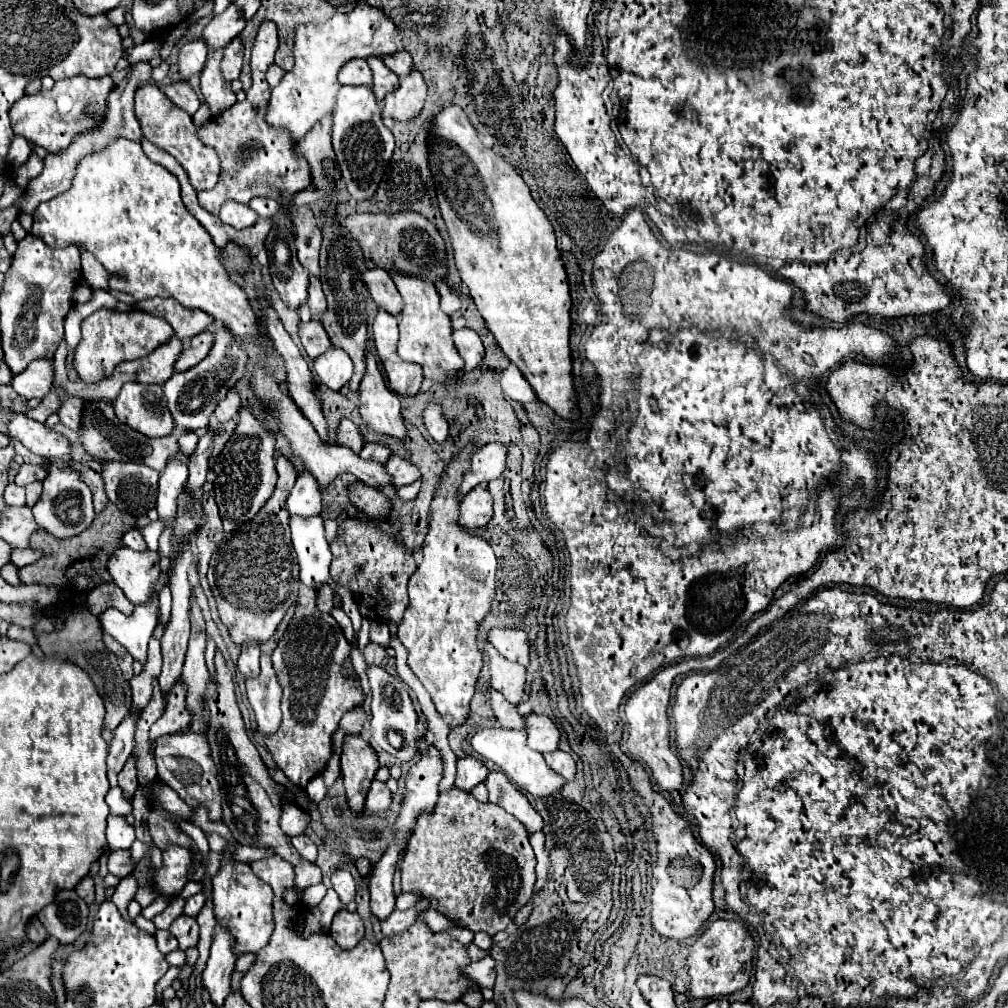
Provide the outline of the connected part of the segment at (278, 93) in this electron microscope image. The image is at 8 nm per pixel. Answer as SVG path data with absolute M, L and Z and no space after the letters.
M359 2L349 14L337 14L325 24L299 24L295 28L295 66L289 70L279 86L271 90L265 122L271 128L283 128L297 144L305 134L327 114L333 112L339 90L337 72L351 58L385 56L399 50L399 32L383 10Z

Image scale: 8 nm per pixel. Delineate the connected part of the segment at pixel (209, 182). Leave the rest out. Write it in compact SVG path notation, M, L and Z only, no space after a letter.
M145 84L145 86L137 88L135 116L141 124L143 136L149 138L159 148L163 148L165 152L169 152L185 168L185 172L189 174L189 180L191 180L195 190L209 190L217 184L217 178L219 178L219 158L217 158L217 154L213 154L213 148L205 146L197 138L197 130L195 130L195 124L193 124L191 116L183 114L181 108L173 106L173 102L169 102L169 98L161 92L159 86Z

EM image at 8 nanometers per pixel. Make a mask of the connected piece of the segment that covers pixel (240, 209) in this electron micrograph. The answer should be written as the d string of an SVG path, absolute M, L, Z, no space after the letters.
M227 200L227 202L221 206L219 218L221 218L223 224L233 226L235 230L243 230L243 228L253 226L259 216L257 216L247 204L237 204L237 202L233 202L233 200Z

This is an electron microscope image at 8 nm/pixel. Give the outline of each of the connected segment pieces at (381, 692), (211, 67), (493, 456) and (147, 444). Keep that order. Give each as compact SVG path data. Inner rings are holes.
M367 666L367 678L369 678L369 686L371 686L371 718L369 718L369 722L371 722L373 742L377 742L383 750L393 754L395 758L401 758L401 762L411 762L417 756L419 730L417 730L417 712L411 704L409 692L405 690L405 684L399 678L391 676L387 670L383 670L381 666ZM387 730L395 730L405 738L401 750L393 748L387 742Z
M215 50L207 58L205 68L201 72L201 92L203 92L205 104L211 110L211 116L223 114L237 102L235 92L231 90L231 84L221 78L219 62L221 62L221 50Z
M497 442L477 448L471 454L471 468L463 476L463 482L459 486L459 496L471 492L481 482L499 478L501 472L505 470L505 456L507 456L505 446Z
M99 400L99 402L85 402L83 414L81 414L81 426L79 426L79 442L85 448L87 454L111 462L141 462L153 470L163 470L169 456L177 452L177 436L167 434L163 438L147 438L141 432L131 430L129 426L121 424L119 418L115 416L111 400Z

